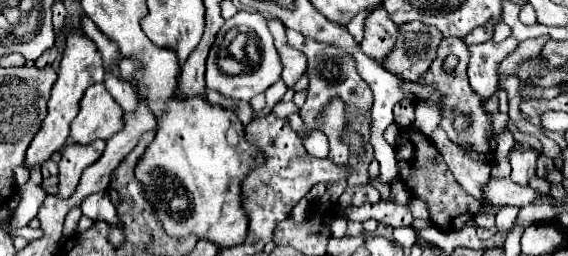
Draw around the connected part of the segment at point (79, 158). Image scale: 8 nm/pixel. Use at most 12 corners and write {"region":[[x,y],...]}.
{"region":[[104,141],[62,149],[60,193],[74,193],[82,171],[98,161]]}

